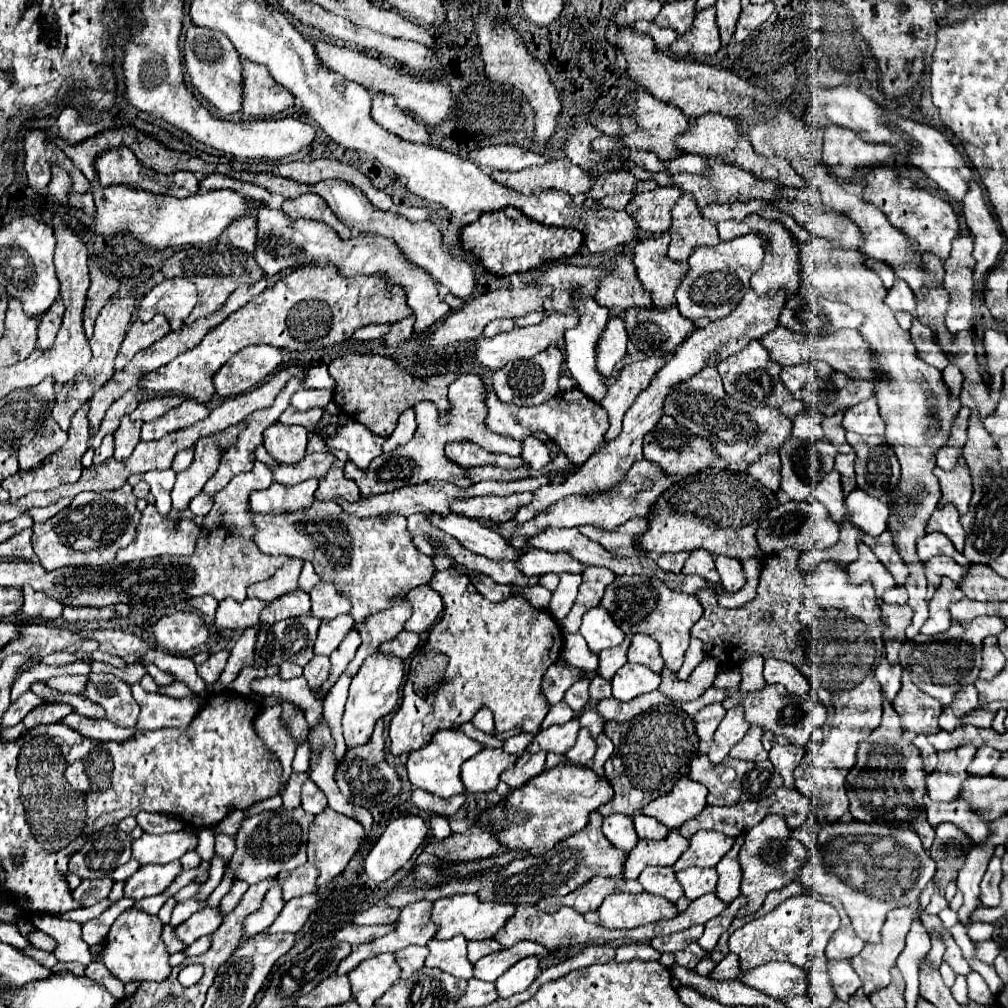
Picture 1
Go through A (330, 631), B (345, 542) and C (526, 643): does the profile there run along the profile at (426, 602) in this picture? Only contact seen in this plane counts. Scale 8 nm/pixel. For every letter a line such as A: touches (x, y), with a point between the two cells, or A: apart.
A: apart
B: touches (415, 587)
C: touches (438, 595)

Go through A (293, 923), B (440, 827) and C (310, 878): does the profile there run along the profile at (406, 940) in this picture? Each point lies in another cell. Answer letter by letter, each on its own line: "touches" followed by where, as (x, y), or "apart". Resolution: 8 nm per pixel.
A: apart
B: apart
C: apart

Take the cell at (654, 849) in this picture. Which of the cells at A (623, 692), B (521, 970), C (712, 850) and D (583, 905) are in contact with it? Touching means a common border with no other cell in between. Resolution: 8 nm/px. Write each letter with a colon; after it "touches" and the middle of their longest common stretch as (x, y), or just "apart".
A: apart
B: apart
C: touches (682, 854)
D: touches (628, 879)

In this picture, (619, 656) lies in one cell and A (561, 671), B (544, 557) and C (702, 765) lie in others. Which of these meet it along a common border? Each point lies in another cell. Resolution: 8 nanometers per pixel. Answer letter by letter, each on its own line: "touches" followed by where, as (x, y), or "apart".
A: apart
B: apart
C: apart

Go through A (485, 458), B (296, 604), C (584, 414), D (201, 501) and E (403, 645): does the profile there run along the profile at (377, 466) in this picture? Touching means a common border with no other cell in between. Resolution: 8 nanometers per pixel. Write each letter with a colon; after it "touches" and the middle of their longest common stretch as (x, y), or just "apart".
A: touches (475, 443)
B: apart
C: touches (493, 431)
D: apart
E: apart

